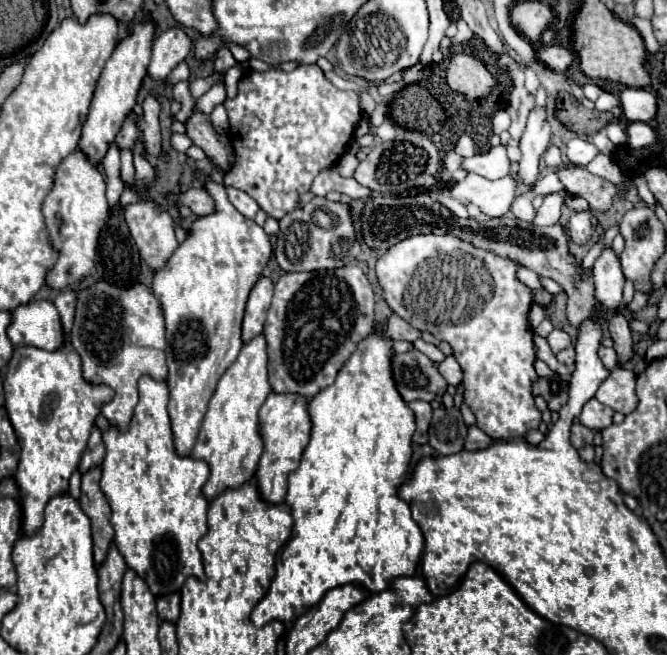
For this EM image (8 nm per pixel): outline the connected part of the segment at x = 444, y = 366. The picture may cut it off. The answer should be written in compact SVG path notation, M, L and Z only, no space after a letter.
M452 355L446 357L446 359L438 365L438 371L442 373L442 377L444 377L450 385L454 385L454 387L460 385L460 381L462 381L462 369L460 369L460 365L456 363L456 359L454 359Z

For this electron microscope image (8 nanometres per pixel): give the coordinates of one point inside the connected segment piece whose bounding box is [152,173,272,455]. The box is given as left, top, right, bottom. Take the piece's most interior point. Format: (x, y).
(207, 279)

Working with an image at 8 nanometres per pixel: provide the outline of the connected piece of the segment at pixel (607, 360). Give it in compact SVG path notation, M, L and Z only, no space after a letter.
M600 347L600 349L598 349L598 355L600 355L602 363L606 365L606 369L612 371L612 369L618 365L618 355L616 355L614 349L610 349L610 347Z

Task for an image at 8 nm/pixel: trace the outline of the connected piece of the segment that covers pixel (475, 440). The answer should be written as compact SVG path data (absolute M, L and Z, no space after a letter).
M472 425L472 427L468 427L468 439L466 439L466 449L468 451L478 451L478 449L486 449L488 445L492 445L494 441L486 435L486 433L482 433L482 429L478 429L476 425Z

